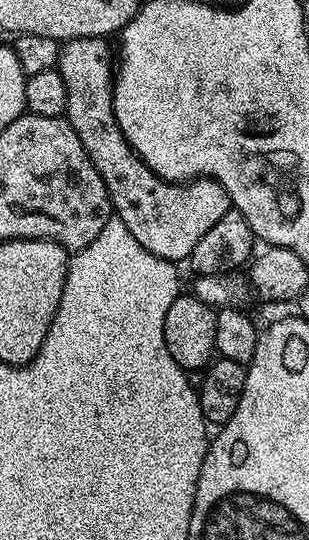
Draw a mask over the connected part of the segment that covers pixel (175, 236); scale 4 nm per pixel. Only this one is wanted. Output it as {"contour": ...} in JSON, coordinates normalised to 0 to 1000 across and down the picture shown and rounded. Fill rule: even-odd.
{"contour":[[[236,70],[210,76],[194,89],[194,111],[188,128],[201,148],[214,156],[220,172],[220,200],[214,217],[220,228],[252,244],[252,259],[265,259],[265,274],[291,289],[304,311],[330,326],[330,333],[350,350],[350,361],[362,372],[362,387],[372,402],[421,422],[421,431],[434,435],[434,444],[460,452],[479,467],[498,467],[505,474],[524,474],[540,485],[592,487],[628,467],[641,444],[680,430],[680,420],[731,400],[731,393],[754,387],[744,363],[718,341],[696,337],[689,330],[625,330],[602,339],[534,337],[508,322],[492,320],[492,313],[453,294],[427,270],[401,256],[398,244],[382,237],[369,200],[362,198],[362,163],[369,157],[369,122],[350,113],[366,113],[369,93],[350,87],[353,80],[330,70]]]}

